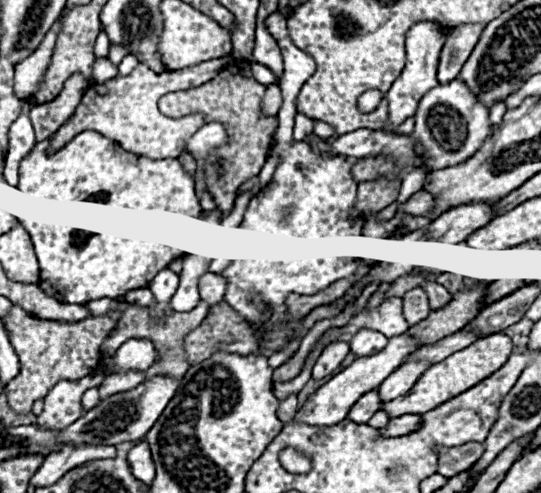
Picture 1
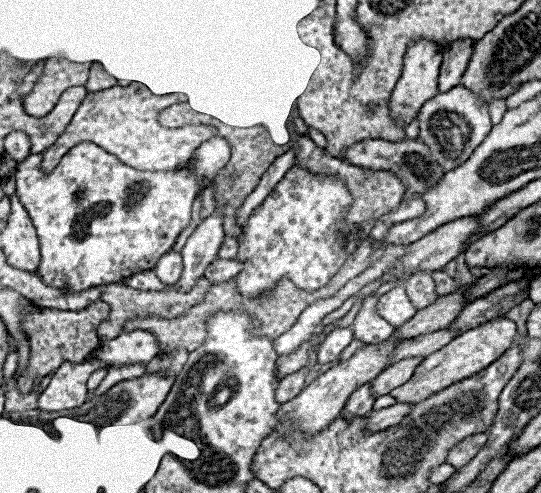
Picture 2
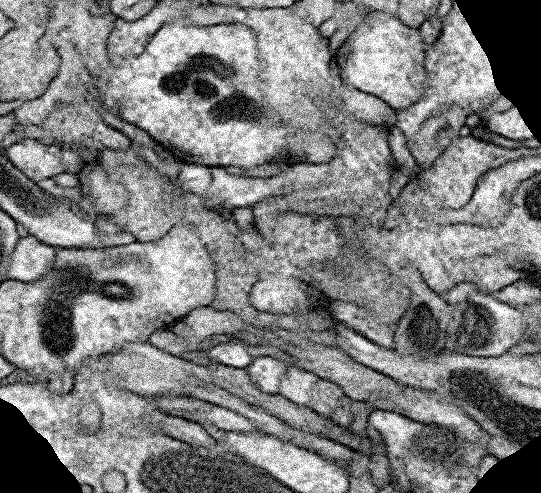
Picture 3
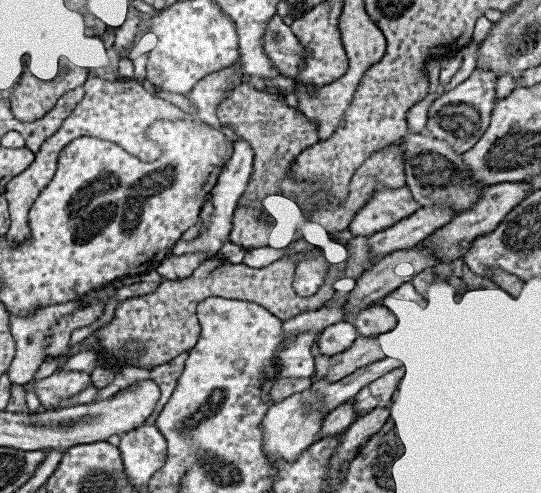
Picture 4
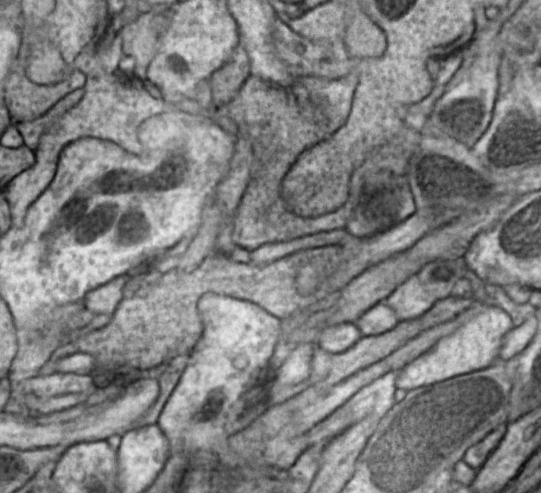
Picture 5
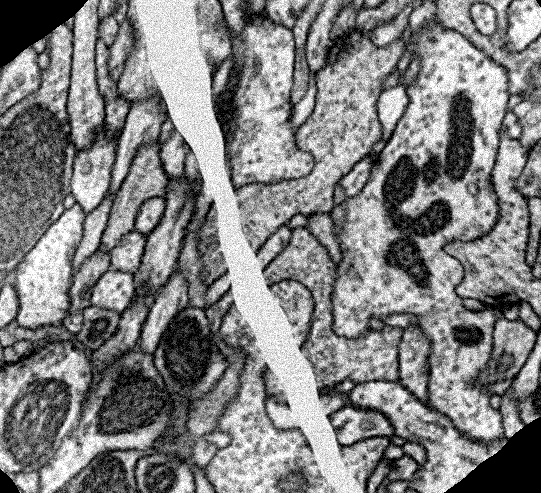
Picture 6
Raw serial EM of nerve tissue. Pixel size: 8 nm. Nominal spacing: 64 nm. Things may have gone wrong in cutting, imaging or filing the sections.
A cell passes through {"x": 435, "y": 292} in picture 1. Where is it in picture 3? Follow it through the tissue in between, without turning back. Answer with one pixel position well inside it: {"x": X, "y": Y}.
{"x": 342, "y": 417}

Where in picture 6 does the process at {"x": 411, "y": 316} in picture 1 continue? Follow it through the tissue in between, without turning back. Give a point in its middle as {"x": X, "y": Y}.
{"x": 98, "y": 325}

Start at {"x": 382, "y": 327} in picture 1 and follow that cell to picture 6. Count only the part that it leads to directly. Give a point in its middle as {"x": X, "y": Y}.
{"x": 115, "y": 290}

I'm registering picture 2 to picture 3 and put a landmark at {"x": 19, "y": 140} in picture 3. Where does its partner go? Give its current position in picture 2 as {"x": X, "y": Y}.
{"x": 39, "y": 391}

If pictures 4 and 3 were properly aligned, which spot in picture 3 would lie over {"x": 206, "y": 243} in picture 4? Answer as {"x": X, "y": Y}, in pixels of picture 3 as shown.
{"x": 236, "y": 192}

